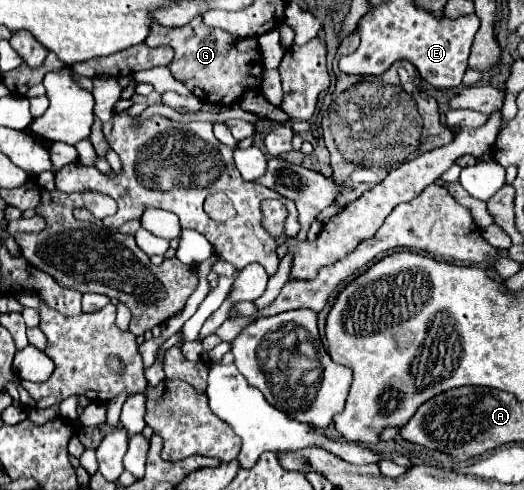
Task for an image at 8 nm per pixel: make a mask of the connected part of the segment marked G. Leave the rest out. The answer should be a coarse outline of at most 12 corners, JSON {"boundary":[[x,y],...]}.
{"boundary":[[198,16],[152,26],[146,44],[202,102],[230,106],[264,80],[260,50],[240,52]]}

